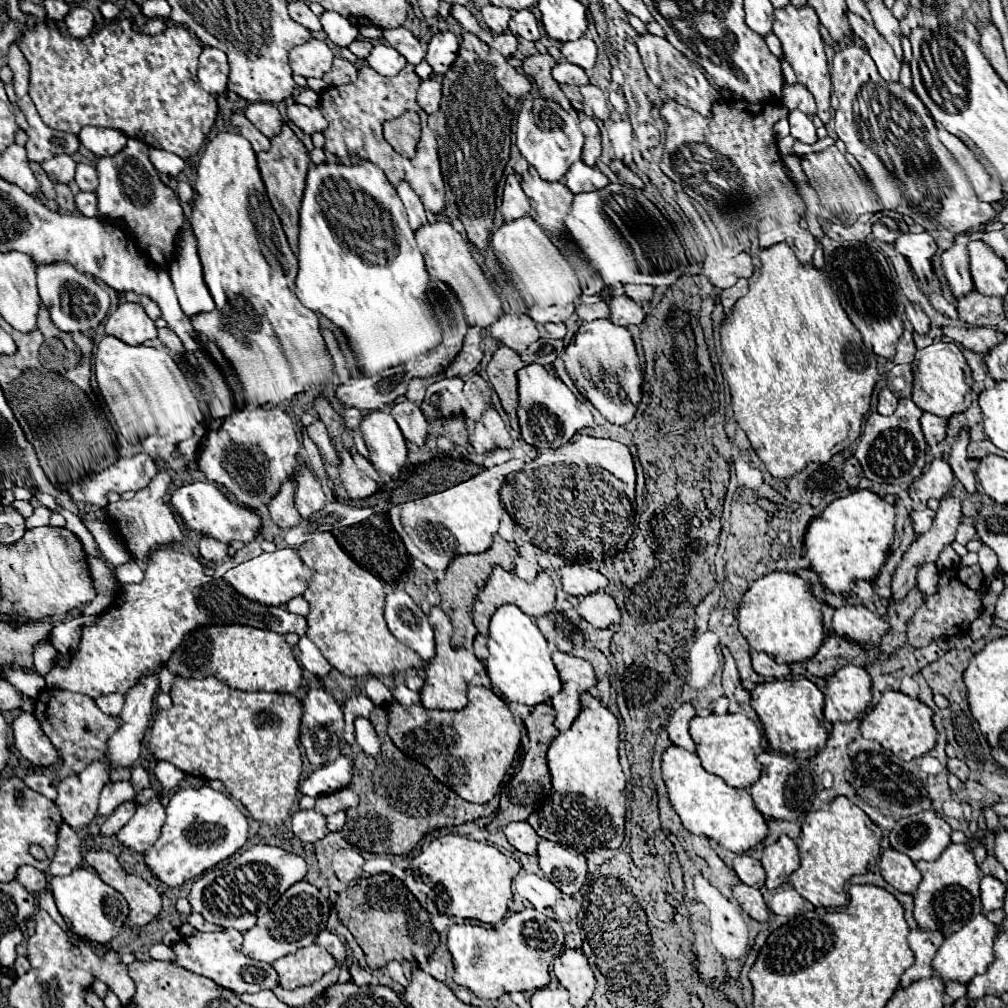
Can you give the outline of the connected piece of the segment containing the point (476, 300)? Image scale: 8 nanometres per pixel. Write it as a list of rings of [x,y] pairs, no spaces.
[[[436,221],[436,223],[422,225],[416,231],[416,241],[418,241],[418,247],[424,255],[426,269],[430,273],[430,277],[444,281],[446,285],[450,285],[454,289],[454,293],[464,309],[468,325],[488,327],[502,315],[500,297],[496,295],[496,291],[488,283],[488,279],[482,273],[482,269],[478,267],[478,263],[472,259],[472,253],[468,251],[468,243],[464,241],[464,237],[458,231],[454,231],[450,223]]]

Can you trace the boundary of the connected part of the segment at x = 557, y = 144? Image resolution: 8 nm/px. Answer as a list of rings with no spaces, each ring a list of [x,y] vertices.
[[[544,97],[526,99],[516,121],[516,147],[522,157],[538,171],[544,181],[560,181],[572,163],[580,161],[584,135],[578,125],[556,101]]]

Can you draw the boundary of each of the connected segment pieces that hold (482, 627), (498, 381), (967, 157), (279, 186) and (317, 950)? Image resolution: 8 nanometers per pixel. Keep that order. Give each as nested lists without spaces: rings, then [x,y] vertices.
[[[494,567],[486,587],[476,595],[476,601],[474,601],[474,625],[478,627],[480,635],[488,637],[488,623],[490,623],[490,617],[492,613],[500,607],[500,605],[506,605],[506,603],[512,603],[516,607],[520,607],[526,615],[530,617],[540,617],[540,615],[546,615],[554,609],[554,583],[552,579],[546,575],[546,573],[540,573],[534,583],[528,583],[528,581],[522,581],[516,577],[516,573],[510,573],[510,571],[504,571],[502,567]]]
[[[500,345],[494,351],[492,361],[486,367],[488,381],[492,383],[494,391],[500,397],[500,403],[508,415],[508,421],[512,429],[518,429],[518,419],[516,419],[516,409],[518,409],[518,379],[516,371],[522,369],[526,363],[518,357],[516,351],[512,351],[506,345]]]
[[[936,123],[938,127],[938,137],[940,141],[946,145],[946,149],[954,155],[954,159],[962,165],[962,169],[966,171],[968,179],[972,181],[972,187],[978,195],[980,201],[988,201],[988,203],[996,203],[996,201],[1004,201],[1004,191],[1000,189],[1000,183],[994,181],[986,169],[980,165],[980,161],[976,159],[976,155],[954,135],[950,135],[940,123]]]
[[[286,123],[282,125],[282,133],[272,137],[270,143],[272,143],[272,147],[268,151],[256,153],[258,169],[260,169],[260,175],[262,175],[264,187],[266,187],[266,195],[270,199],[276,215],[280,217],[284,233],[286,233],[288,243],[290,243],[290,249],[296,255],[299,251],[298,209],[300,209],[300,203],[302,203],[302,193],[304,193],[304,185],[306,185],[310,157],[308,157],[308,151],[306,151],[304,143],[296,137],[296,133]]]
[[[312,943],[304,949],[298,949],[294,955],[280,957],[272,963],[278,973],[278,983],[284,989],[298,989],[304,985],[312,985],[330,969],[336,967],[336,959],[318,943]]]

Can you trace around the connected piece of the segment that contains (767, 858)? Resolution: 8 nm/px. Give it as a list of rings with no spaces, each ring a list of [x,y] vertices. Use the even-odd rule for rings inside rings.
[[[780,835],[778,841],[764,847],[760,861],[766,871],[766,887],[776,889],[788,879],[792,871],[798,869],[800,853],[794,839],[790,839],[788,835]]]

